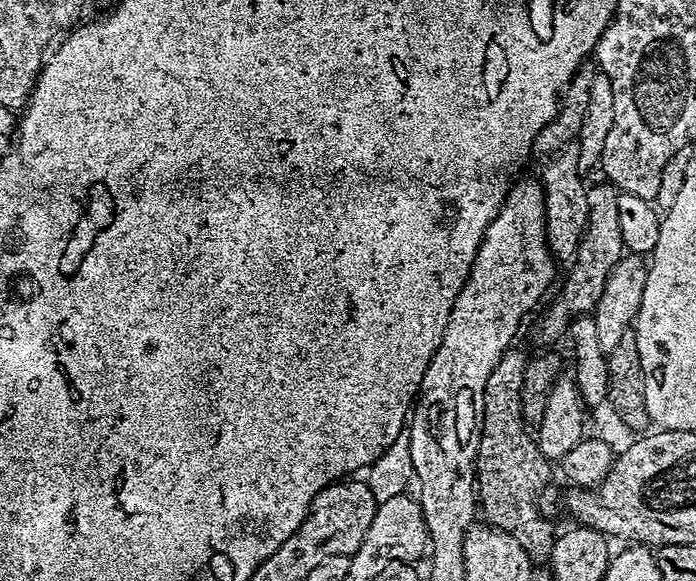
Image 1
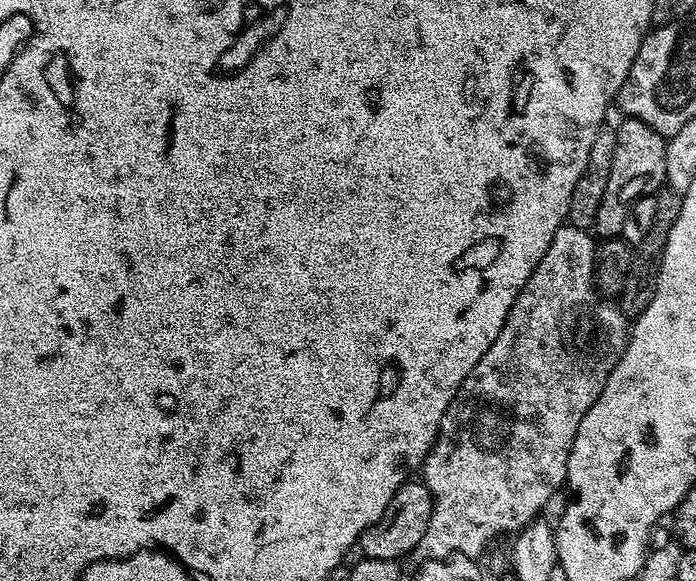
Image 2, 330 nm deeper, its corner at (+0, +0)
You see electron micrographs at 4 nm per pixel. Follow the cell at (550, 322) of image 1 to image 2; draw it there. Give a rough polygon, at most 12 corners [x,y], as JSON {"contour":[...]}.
{"contour":[[641,120],[615,125],[594,225],[619,237],[630,206],[666,184],[666,138]]}

